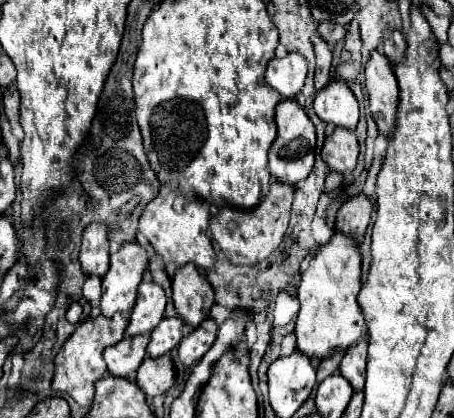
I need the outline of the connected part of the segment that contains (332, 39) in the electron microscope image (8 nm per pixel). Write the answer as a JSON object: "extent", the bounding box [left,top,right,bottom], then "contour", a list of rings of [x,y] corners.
{"extent":[317,20,345,46],"contour":[[[329,20],[321,22],[321,24],[317,26],[317,32],[319,32],[319,36],[321,36],[327,44],[331,44],[331,46],[333,46],[335,42],[339,42],[339,40],[345,38],[345,26],[339,26],[339,24],[329,22]]]}

